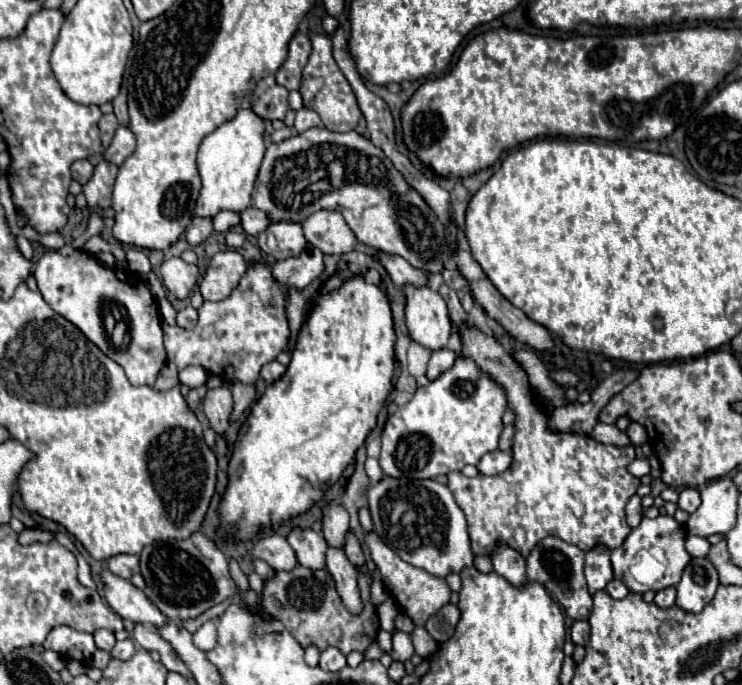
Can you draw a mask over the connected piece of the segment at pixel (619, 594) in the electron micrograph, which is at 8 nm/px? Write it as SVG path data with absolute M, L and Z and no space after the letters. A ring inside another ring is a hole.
M612 579L608 585L606 585L606 593L614 599L624 599L628 595L628 589L626 585L620 581L620 579Z

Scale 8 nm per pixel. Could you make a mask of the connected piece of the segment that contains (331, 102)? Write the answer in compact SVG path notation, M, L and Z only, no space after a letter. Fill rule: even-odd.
M310 35L310 41L312 41L312 53L310 53L308 65L304 67L302 85L300 85L300 95L304 99L304 107L316 111L326 129L352 131L356 127L358 119L362 117L362 111L356 103L350 83L346 81L346 77L342 75L342 71L334 63L332 43L326 35Z

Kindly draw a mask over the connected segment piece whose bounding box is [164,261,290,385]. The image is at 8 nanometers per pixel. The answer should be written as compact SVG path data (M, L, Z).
M250 261L240 283L232 289L230 297L222 301L204 301L198 309L198 323L186 331L182 327L164 325L164 347L168 361L178 369L198 365L218 375L222 381L254 385L260 367L276 359L288 345L286 321L286 287L274 279L270 267L262 261Z

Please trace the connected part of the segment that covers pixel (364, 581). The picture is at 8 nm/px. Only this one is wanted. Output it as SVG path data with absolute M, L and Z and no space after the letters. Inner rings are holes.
M296 565L292 571L274 571L274 575L264 581L262 609L268 617L280 619L304 649L308 645L316 645L320 651L326 647L338 647L344 655L348 655L348 651L364 653L376 641L376 633L380 629L376 607L370 601L370 585L372 575L358 573L362 611L354 615L344 607L328 569L308 569Z

